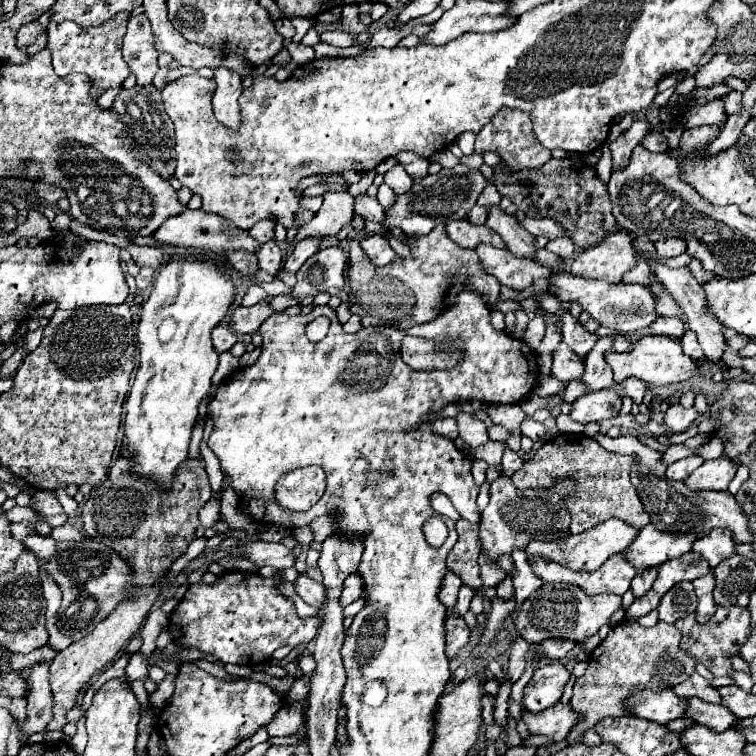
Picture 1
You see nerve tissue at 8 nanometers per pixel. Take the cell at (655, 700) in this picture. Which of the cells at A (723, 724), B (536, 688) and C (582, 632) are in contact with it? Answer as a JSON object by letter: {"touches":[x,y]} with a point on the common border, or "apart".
{"A":{"touches":[687,708]},"B":"apart","C":"apart"}

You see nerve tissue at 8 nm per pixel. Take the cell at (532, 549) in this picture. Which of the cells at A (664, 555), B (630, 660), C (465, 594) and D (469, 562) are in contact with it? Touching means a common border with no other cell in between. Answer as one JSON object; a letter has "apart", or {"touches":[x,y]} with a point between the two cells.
{"A":{"touches":[633,542]},"B":"apart","C":"apart","D":"apart"}

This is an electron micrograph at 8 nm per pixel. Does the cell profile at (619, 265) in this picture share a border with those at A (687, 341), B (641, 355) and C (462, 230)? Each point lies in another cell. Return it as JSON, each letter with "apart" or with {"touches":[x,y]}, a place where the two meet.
{"A":"apart","B":"apart","C":"apart"}

